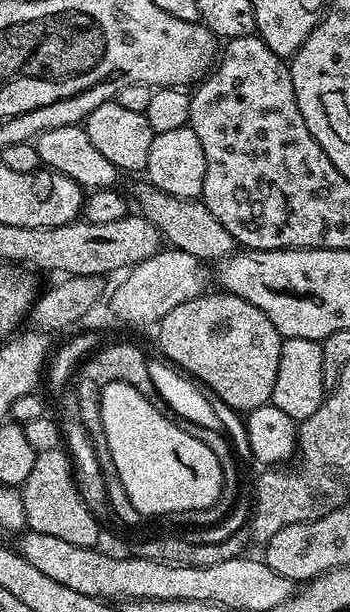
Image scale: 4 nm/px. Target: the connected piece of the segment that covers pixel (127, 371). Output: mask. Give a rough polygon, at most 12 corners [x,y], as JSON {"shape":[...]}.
{"shape":[[133,344],[98,348],[75,376],[79,419],[101,477],[119,477],[103,431],[101,393],[127,382],[158,399],[150,357]]}

